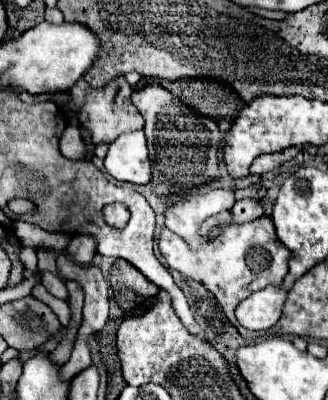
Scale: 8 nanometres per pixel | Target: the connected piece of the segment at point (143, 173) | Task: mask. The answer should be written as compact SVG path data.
M144 130L120 134L108 148L104 158L106 172L120 182L148 184L152 174L152 164L148 158Z

